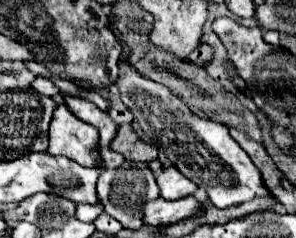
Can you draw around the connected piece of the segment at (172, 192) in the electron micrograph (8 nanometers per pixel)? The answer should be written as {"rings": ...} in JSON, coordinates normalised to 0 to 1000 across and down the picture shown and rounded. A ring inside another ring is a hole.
{"rings":[[[591,697],[544,714],[530,731],[530,773],[557,840],[598,840],[618,824],[645,824],[666,798],[659,773],[645,773],[645,756],[632,756]]]}

